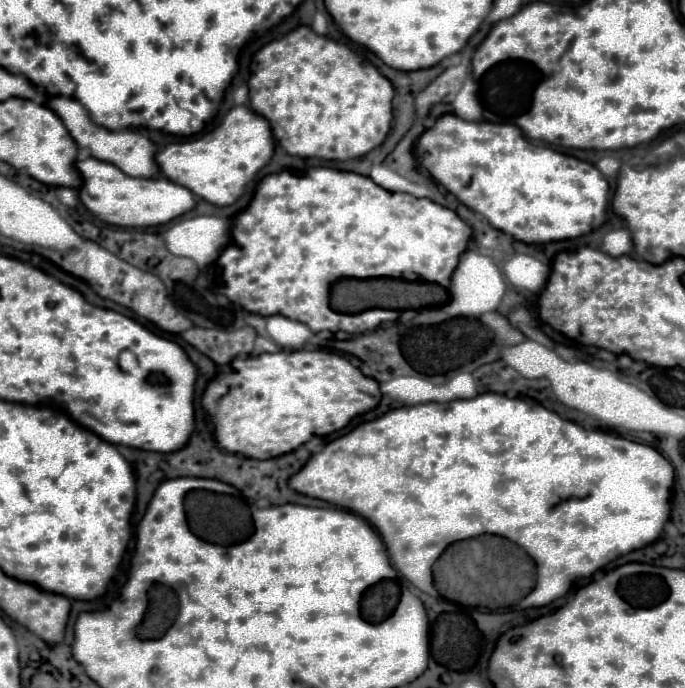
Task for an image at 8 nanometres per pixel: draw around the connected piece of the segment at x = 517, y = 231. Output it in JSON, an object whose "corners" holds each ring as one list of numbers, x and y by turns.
{"corners":[[453,113,441,115,435,125,419,135,413,153,421,157,421,167,453,193,463,205,481,213,495,229,513,235,523,243,549,243,561,239,575,239,597,229,605,219,607,205,607,181,587,161,579,161,569,155,561,155,547,147,529,143,519,127,511,123,489,123,489,121,465,121]]}

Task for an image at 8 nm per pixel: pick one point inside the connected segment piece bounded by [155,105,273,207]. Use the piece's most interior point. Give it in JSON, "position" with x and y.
{"position":[217,166]}

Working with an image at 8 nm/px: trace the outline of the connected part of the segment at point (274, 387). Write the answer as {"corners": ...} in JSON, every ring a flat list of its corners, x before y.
{"corners":[[279,351,257,357,235,357,229,371,217,373,201,397,205,413,215,423,215,441,227,453,271,459,295,451,311,437,343,429,355,415,381,401,375,379,365,377,345,357,333,351]]}

